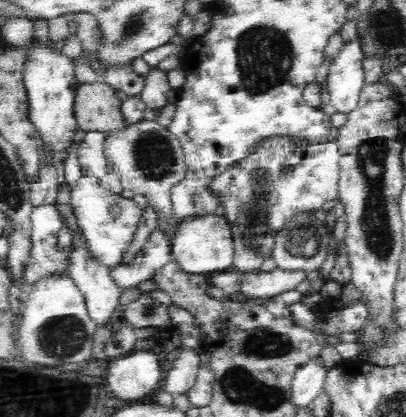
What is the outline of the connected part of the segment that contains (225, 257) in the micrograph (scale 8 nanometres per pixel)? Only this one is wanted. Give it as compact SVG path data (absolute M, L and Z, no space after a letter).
M221 215L190 219L178 228L173 244L173 259L188 275L212 275L232 269L235 253L230 223Z

